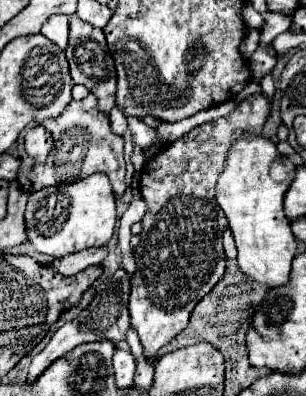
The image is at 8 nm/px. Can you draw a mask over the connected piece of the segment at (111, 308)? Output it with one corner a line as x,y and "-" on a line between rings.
118,269
108,281
104,281
102,285
96,287
96,295
90,301
90,305
86,309
80,311
78,317
74,317
72,321
66,321
60,329
56,329
56,333
52,335
52,339
48,341
48,345
32,357
30,363
30,371
28,371
28,379
36,379
46,367
48,363
56,361
58,357
66,355
68,351
72,351
76,345
80,343
92,343
92,341
112,341
112,343
120,343
126,339
126,333
130,329
130,313
128,313
128,299
130,299
130,279
128,273
124,269

